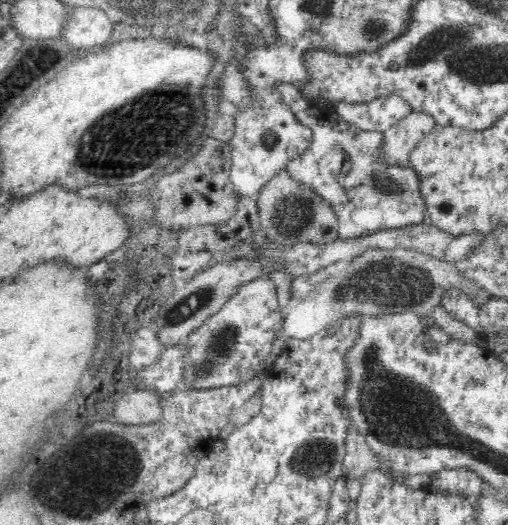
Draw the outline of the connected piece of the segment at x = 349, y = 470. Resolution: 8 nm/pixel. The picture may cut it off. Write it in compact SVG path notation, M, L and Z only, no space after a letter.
M351 427L346 431L345 455L341 464L344 476L361 479L367 477L372 469L381 468L373 452L367 447L363 436Z

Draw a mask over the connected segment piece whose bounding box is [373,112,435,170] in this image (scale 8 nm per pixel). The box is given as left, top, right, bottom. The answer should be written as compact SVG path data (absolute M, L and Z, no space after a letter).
M412 112L390 131L382 133L382 144L373 160L387 168L395 166L408 170L411 168L410 154L434 126L434 120L427 114Z

